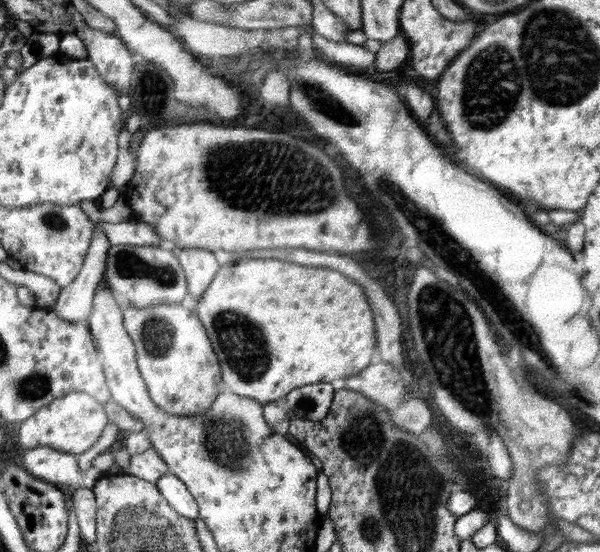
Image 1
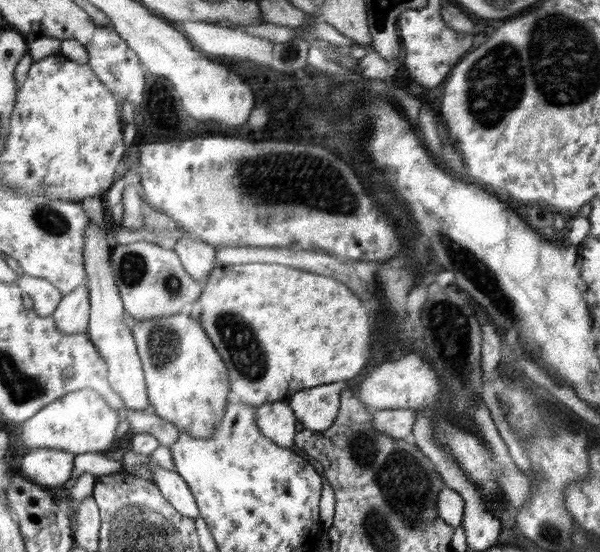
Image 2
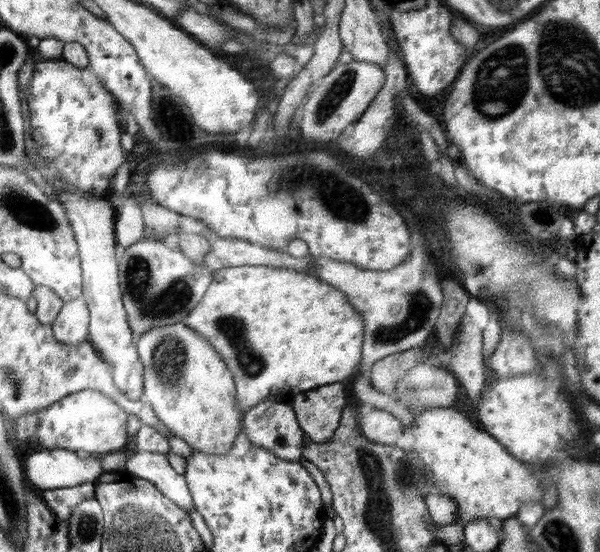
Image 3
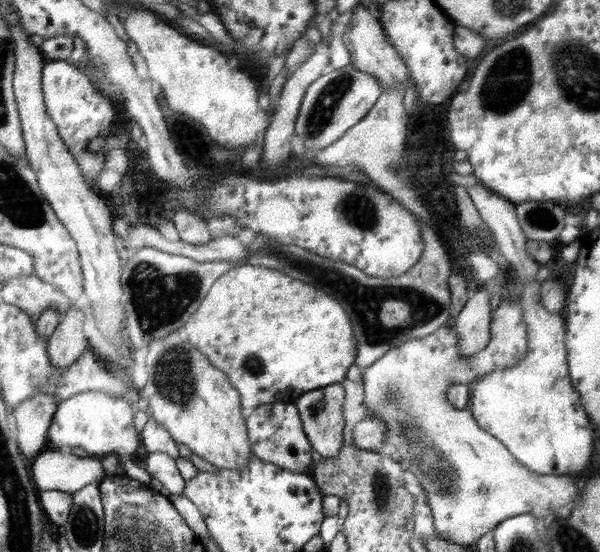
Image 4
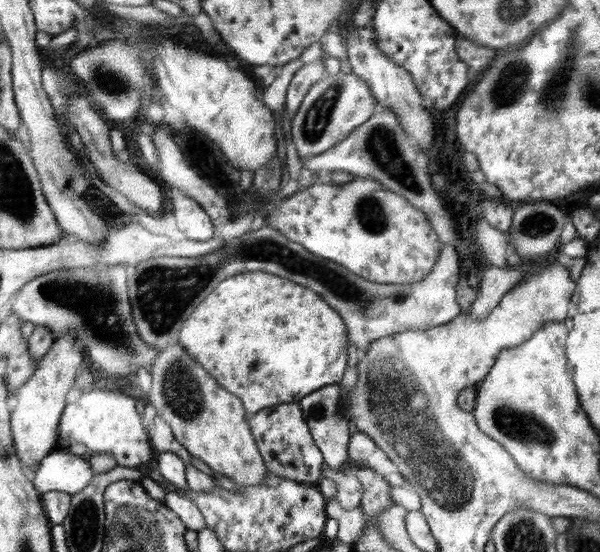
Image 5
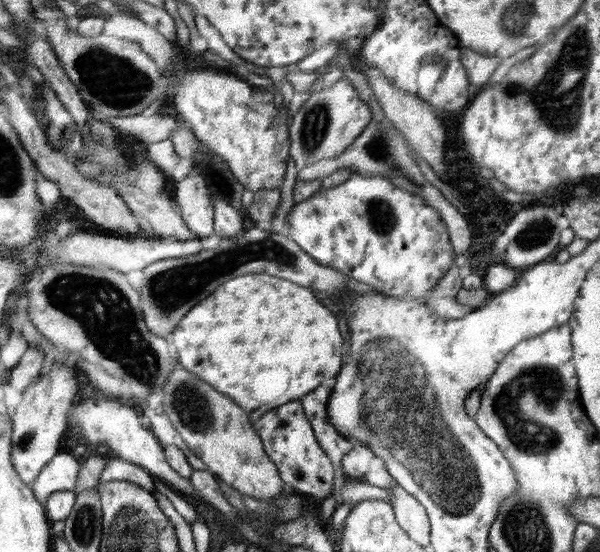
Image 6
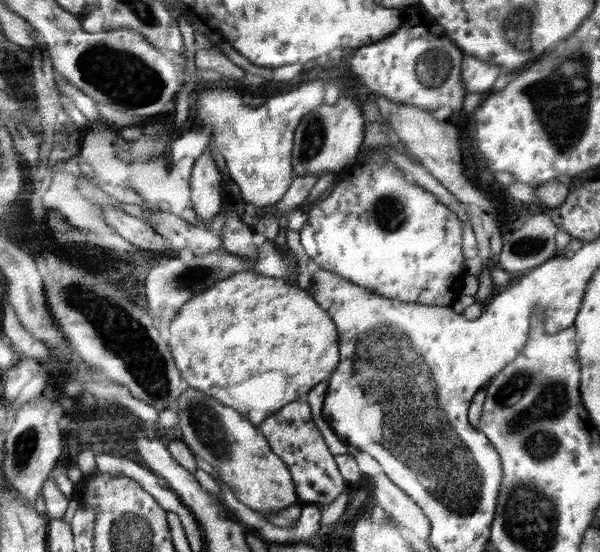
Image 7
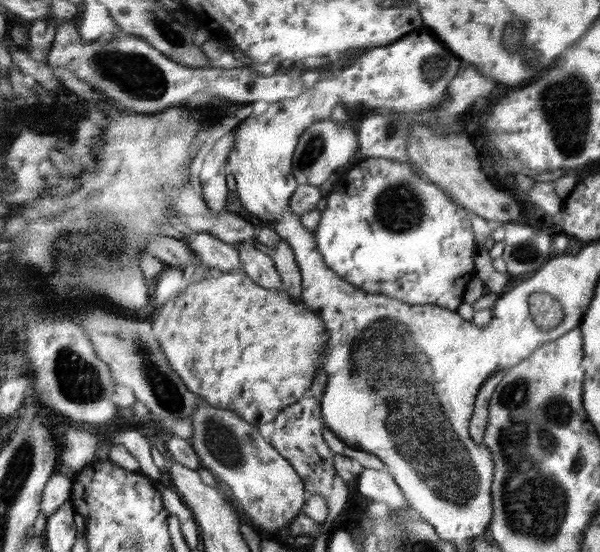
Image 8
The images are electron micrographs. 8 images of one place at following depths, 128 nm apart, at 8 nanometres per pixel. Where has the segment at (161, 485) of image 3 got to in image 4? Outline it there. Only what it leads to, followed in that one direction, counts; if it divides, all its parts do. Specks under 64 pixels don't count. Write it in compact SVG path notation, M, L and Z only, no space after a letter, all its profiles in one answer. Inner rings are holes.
M151 452L144 460L144 470L156 478L172 496L184 494L185 480L182 478L176 460L164 452Z

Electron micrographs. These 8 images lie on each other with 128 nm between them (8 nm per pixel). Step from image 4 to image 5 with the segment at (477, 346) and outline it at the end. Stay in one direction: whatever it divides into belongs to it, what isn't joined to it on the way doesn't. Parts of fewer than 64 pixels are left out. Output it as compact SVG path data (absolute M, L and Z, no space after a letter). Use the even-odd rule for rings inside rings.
M496 266L488 268L479 282L478 297L474 299L467 315L476 322L484 320L494 310L502 296L521 282L522 276L524 274L513 268L507 267L507 270Z

